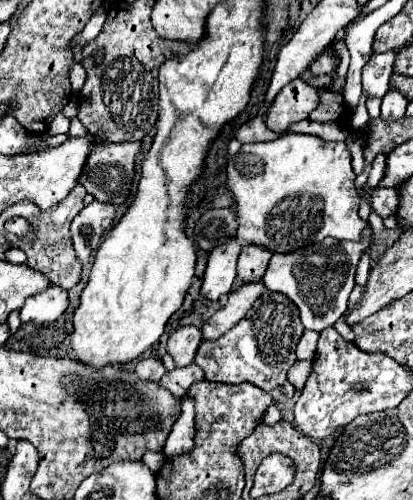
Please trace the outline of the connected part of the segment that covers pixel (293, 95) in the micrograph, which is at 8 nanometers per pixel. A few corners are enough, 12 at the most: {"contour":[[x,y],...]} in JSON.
{"contour":[[303,79],[285,85],[267,111],[275,133],[309,117],[319,89]]}

